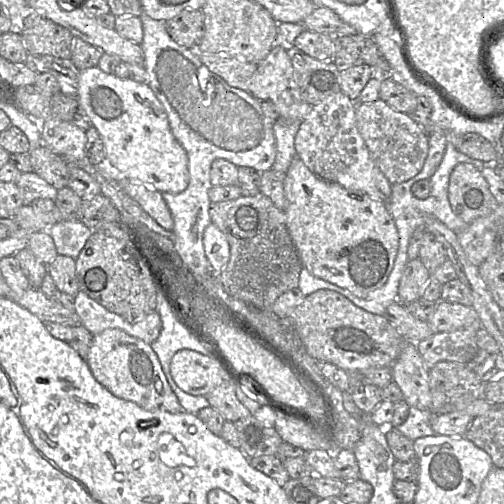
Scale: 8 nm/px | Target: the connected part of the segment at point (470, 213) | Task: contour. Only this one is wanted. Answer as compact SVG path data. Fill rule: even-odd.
M459 163L451 172L448 199L452 211L467 224L499 205L481 171L470 163Z

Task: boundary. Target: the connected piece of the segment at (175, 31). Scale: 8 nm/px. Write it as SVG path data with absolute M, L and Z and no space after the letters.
M184 9L165 22L170 37L179 45L196 48L205 32L205 16L201 9Z

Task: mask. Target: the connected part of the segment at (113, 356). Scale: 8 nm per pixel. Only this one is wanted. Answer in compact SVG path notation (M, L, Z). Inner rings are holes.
M106 329L93 335L86 356L94 378L113 395L148 410L177 413L182 407L169 386L157 355L151 346L120 329Z

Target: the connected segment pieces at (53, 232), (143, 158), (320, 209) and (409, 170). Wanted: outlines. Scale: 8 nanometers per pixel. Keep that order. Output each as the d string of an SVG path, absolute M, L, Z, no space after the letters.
M69 218L55 223L48 229L58 255L78 257L93 230L76 218Z
M96 66L80 71L77 99L101 135L106 159L119 172L119 176L137 180L161 193L177 194L187 188L189 184L187 153L170 129L164 106L146 83L118 78Z
M297 156L286 172L284 191L286 227L304 268L358 297L386 283L398 252L399 234L385 201L316 176Z
M378 99L372 103L358 103L356 121L372 159L391 184L408 181L421 171L429 140L426 131L411 115L398 112Z

